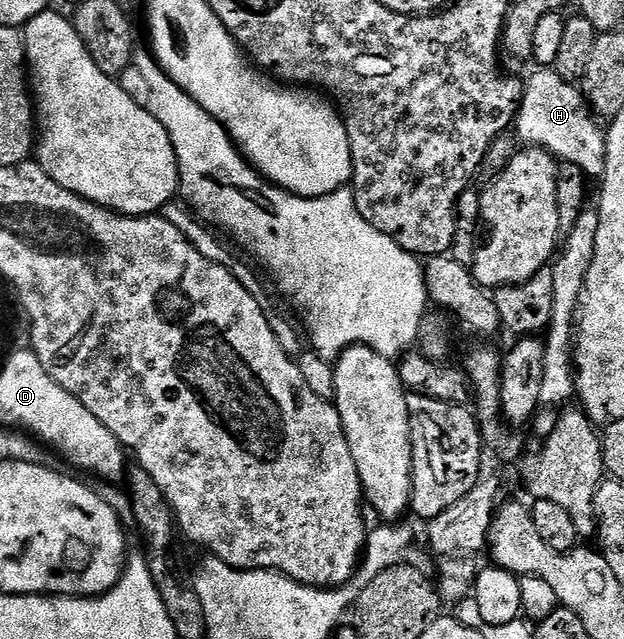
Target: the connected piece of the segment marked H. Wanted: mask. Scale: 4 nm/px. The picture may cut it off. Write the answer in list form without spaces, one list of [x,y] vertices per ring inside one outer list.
[[[544,66],[526,80],[524,94],[520,100],[520,109],[516,112],[514,121],[514,132],[521,141],[525,140],[525,145],[533,148],[543,148],[549,156],[557,161],[572,164],[573,169],[587,174],[592,178],[599,177],[604,171],[604,159],[606,158],[606,142],[604,141],[606,132],[603,127],[599,128],[597,117],[589,108],[589,103],[585,93],[571,80],[563,80],[559,74],[551,67]]]

